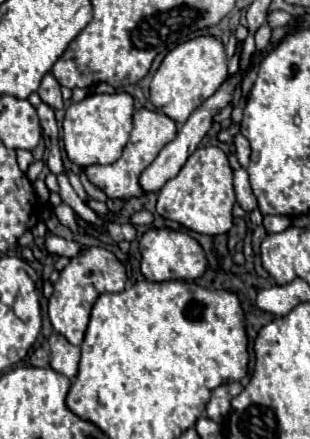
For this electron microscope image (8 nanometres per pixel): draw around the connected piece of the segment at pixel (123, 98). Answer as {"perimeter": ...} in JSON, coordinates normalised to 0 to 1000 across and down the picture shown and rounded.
{"perimeter":[[[297,212],[271,230],[232,235],[213,248],[213,267],[200,280],[200,317],[219,362],[252,380],[355,376],[381,367],[426,298],[426,257],[432,257],[432,230],[413,212],[368,212],[368,216]]]}

